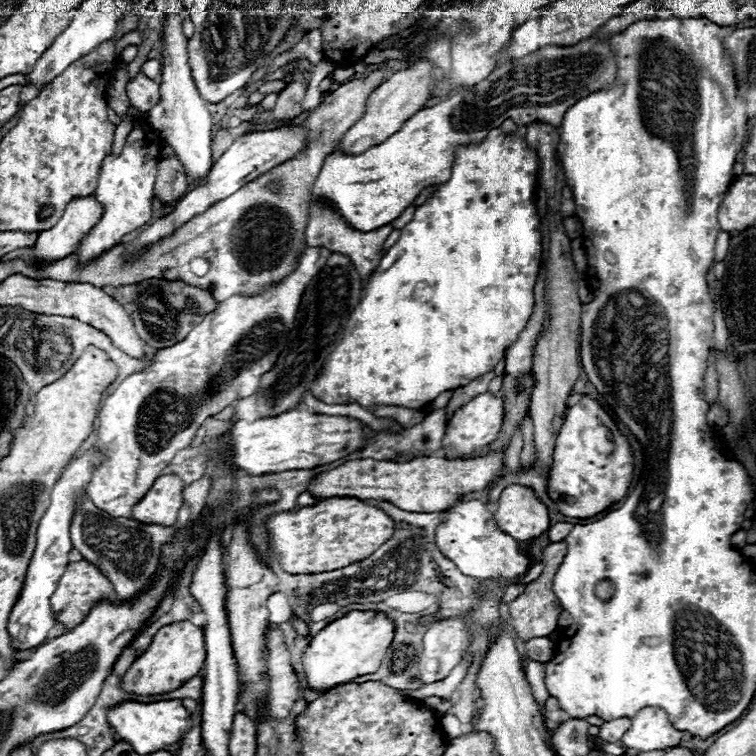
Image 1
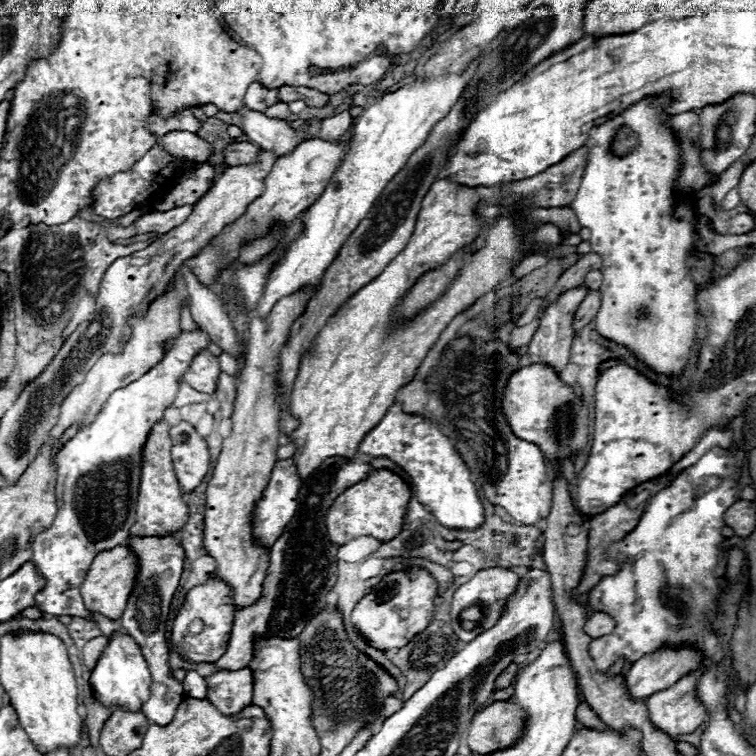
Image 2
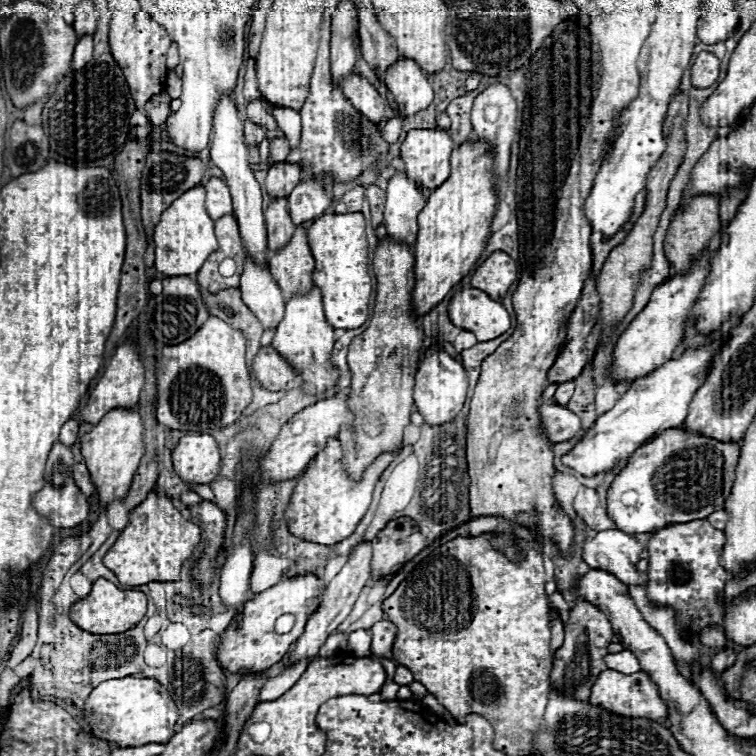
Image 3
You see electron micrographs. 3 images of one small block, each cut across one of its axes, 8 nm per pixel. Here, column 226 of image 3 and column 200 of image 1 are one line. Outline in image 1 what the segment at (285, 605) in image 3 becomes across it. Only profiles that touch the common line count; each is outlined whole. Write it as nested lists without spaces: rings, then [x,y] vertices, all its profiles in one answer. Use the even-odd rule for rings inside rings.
[[[190,620],[174,622],[162,626],[156,636],[152,638],[148,650],[128,668],[124,674],[124,688],[134,694],[162,694],[174,688],[180,688],[190,676],[200,674],[206,662],[206,646],[204,646],[204,632],[202,628],[194,626]]]

